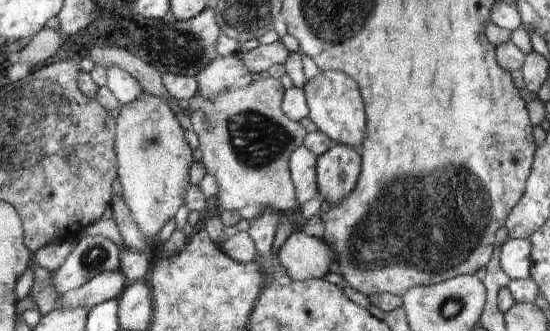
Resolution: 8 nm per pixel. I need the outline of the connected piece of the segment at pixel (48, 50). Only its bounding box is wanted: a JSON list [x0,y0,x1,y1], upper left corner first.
[16,28,64,66]

